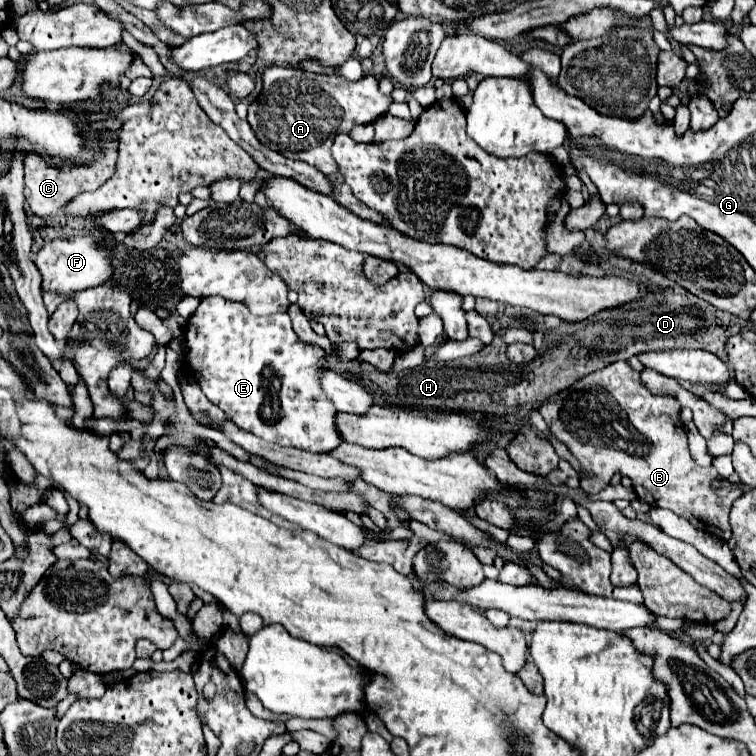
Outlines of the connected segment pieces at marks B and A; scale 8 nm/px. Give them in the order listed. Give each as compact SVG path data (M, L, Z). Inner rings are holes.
M616 361L602 371L590 373L588 377L574 383L570 389L562 391L558 395L558 403L548 401L540 407L540 415L550 425L552 433L566 443L566 447L572 451L572 455L582 463L582 467L592 473L594 477L582 477L580 489L586 493L598 493L604 489L612 475L620 471L622 475L628 475L632 479L632 487L640 501L646 501L652 507L664 507L674 511L676 515L692 521L708 533L716 535L722 541L730 539L730 523L728 513L732 503L744 493L740 487L734 487L728 479L720 477L714 467L700 467L690 455L686 431L680 423L680 403L672 395L654 395L650 393L642 381L640 373L634 371L626 361ZM714 481L722 481L720 487L714 487Z
M268 67L264 71L264 87L254 103L248 105L248 123L258 141L280 155L304 161L324 175L338 171L330 155L332 141L338 133L350 133L354 125L374 123L392 103L390 95L382 95L378 79L364 75L360 81L348 81L338 75L316 75L292 67Z

